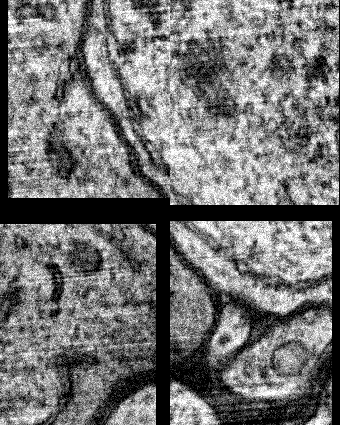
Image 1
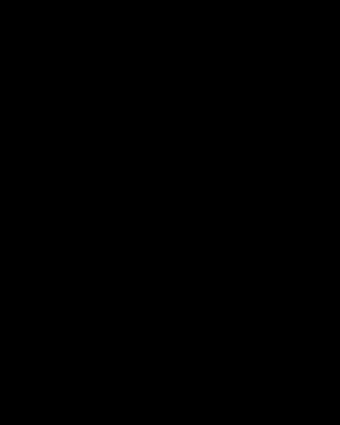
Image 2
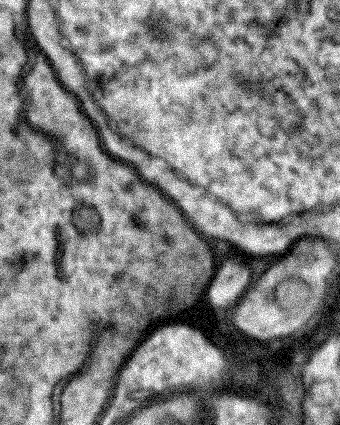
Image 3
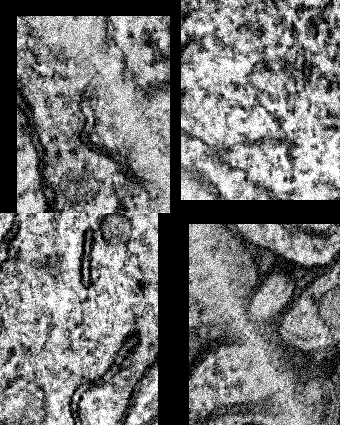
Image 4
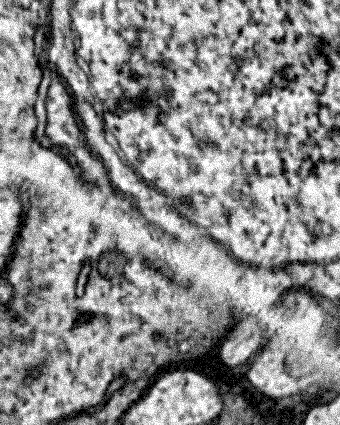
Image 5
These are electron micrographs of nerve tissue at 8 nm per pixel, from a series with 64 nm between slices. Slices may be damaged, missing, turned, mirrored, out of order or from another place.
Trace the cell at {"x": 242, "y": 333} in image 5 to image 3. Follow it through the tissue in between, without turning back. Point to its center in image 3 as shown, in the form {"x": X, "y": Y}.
{"x": 229, "y": 284}

